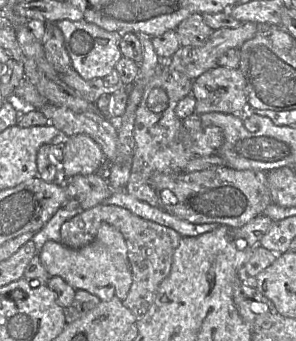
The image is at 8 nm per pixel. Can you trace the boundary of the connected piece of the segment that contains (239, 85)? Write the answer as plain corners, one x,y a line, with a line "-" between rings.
217,66
193,82
192,94
197,103
195,113
225,113
242,117
248,106
246,83
239,69

